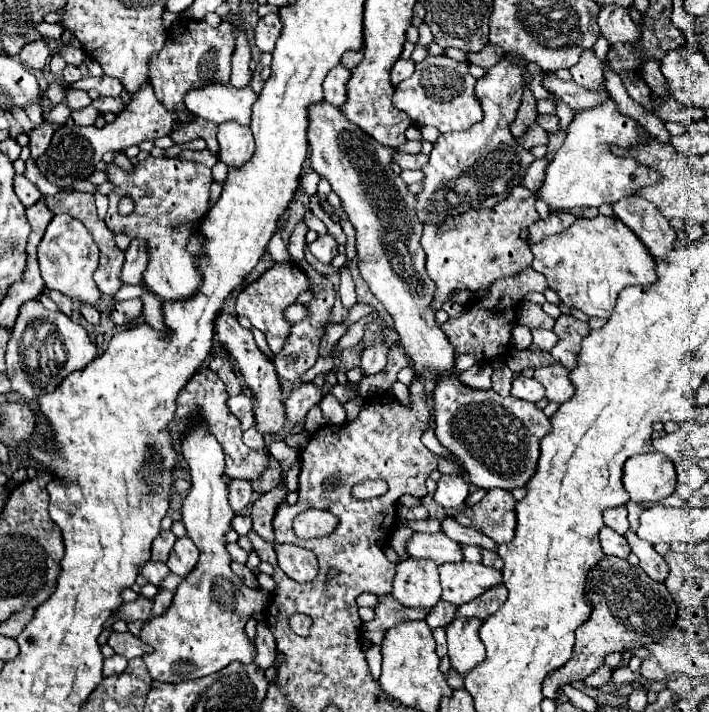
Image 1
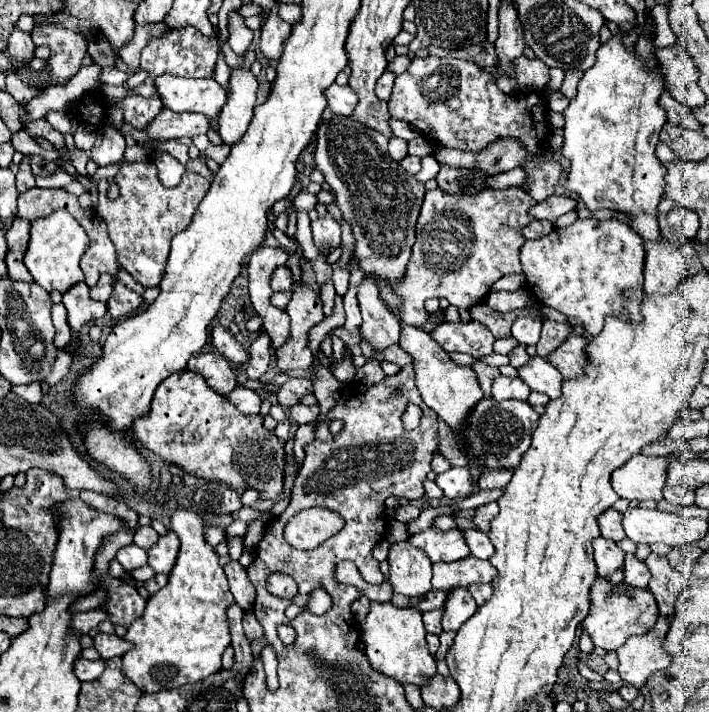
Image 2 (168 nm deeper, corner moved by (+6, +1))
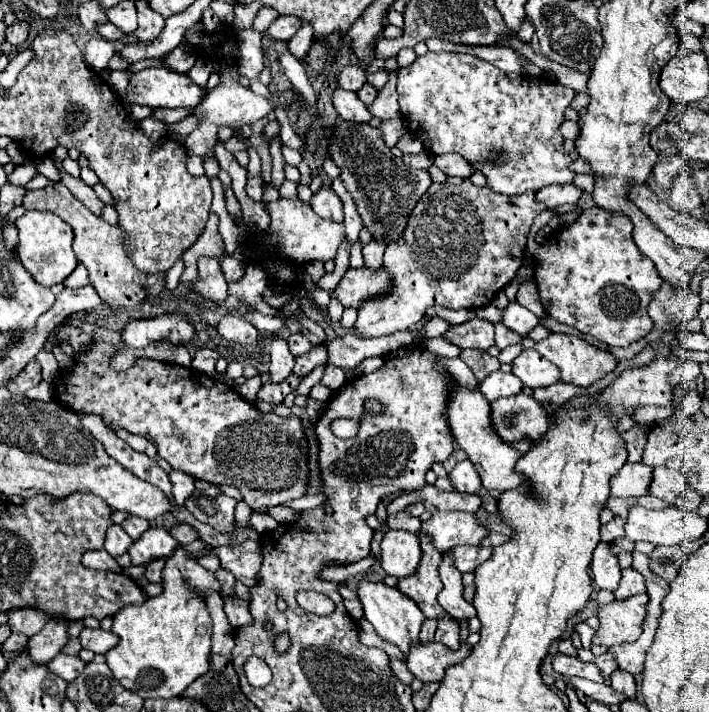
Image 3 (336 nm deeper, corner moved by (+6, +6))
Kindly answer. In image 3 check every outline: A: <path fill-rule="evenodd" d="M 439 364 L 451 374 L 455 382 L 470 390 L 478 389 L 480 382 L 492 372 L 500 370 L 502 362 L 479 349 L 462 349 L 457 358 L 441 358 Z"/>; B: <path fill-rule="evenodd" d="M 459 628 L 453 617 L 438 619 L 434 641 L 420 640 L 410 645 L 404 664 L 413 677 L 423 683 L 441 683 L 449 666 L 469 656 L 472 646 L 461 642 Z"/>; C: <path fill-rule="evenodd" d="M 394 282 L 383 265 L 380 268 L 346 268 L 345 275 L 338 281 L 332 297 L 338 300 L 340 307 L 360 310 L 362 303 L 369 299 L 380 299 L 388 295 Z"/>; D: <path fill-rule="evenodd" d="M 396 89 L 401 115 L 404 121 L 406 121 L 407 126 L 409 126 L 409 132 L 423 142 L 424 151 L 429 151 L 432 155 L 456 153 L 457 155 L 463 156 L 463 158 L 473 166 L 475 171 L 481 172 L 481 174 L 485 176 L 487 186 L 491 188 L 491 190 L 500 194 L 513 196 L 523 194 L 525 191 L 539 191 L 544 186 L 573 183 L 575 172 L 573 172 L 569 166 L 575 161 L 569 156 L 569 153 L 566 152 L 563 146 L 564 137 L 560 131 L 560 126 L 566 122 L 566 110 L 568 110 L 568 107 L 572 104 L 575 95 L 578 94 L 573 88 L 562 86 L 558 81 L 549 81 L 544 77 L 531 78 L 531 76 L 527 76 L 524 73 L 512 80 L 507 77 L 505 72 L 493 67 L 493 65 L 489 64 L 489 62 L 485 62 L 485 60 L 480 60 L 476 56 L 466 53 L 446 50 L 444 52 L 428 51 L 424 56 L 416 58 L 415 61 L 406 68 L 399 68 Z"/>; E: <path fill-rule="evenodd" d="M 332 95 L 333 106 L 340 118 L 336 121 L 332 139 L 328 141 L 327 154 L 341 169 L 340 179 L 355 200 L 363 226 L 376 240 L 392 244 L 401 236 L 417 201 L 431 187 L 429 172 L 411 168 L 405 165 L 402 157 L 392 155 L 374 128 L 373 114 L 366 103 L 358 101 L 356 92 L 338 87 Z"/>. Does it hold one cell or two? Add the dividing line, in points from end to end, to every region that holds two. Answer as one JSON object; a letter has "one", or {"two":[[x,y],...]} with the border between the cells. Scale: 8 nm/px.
{"A":{"two":[[460,357],[471,370],[479,383]]},"B":{"two":[[433,641],[443,643],[450,650],[457,649],[462,642]]},"C":"one","D":"one","E":{"two":[[339,118],[350,122],[372,124]]}}

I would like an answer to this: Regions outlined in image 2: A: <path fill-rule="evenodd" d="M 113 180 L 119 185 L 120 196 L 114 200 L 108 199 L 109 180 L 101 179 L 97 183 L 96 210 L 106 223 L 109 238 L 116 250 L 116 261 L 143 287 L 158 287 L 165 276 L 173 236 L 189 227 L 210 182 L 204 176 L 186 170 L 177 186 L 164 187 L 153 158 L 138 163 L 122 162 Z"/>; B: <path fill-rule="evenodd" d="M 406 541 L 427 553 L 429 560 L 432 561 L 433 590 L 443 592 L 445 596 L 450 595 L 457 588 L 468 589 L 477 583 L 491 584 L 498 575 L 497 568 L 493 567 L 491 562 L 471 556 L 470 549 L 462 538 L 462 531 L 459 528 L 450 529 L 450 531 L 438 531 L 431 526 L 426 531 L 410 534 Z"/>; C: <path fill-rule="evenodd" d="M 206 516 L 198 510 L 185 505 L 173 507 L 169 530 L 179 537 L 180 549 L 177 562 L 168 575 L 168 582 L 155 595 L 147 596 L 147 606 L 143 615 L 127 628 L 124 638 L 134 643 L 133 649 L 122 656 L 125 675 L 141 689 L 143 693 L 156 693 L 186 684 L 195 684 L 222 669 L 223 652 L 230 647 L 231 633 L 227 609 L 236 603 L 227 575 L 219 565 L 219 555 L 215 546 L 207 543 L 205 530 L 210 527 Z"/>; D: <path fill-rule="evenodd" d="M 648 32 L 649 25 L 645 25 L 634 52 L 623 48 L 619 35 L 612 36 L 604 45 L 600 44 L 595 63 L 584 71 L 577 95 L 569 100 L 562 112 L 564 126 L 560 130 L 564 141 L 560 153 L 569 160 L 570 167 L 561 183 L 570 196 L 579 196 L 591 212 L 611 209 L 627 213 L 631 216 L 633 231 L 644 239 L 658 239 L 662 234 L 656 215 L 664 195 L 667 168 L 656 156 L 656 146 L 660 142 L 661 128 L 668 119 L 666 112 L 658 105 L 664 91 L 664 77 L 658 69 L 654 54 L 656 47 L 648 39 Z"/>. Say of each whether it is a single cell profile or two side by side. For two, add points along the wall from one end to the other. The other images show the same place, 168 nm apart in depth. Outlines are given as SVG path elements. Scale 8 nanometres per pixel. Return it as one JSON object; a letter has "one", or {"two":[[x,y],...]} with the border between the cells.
{"A":"one","B":{"two":[[470,554],[458,560],[432,563]]},"C":"one","D":"one"}

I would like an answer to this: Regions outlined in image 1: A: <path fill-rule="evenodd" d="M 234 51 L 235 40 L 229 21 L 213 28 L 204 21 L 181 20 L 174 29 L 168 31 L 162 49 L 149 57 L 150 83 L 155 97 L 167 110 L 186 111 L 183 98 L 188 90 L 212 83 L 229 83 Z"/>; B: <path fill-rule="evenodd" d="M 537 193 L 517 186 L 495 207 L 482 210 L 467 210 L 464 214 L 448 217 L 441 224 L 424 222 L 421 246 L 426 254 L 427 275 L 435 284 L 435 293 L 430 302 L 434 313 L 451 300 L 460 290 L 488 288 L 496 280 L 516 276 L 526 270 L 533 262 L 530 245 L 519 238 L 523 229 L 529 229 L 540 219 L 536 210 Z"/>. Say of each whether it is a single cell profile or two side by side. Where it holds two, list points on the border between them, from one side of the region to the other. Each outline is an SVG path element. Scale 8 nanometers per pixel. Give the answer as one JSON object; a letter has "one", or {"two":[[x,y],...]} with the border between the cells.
{"A":"one","B":"one"}

